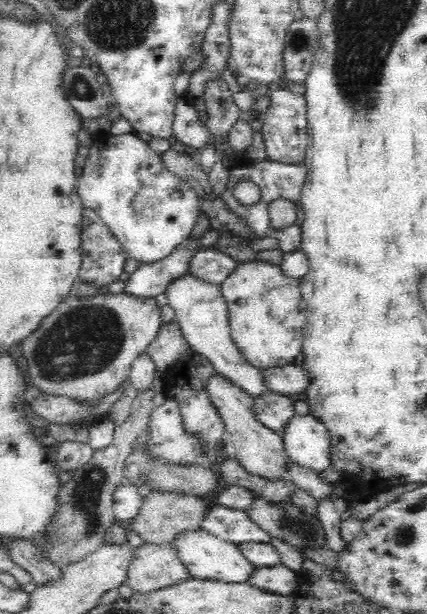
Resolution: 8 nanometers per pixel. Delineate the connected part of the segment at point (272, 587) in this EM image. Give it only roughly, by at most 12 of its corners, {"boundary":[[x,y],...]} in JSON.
{"boundary":[[290,567],[255,568],[248,582],[290,596],[298,576]]}

